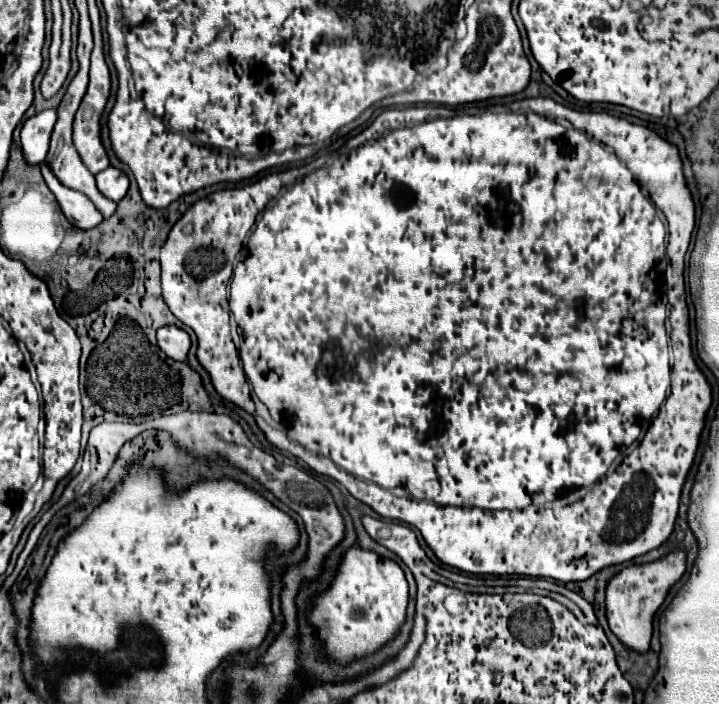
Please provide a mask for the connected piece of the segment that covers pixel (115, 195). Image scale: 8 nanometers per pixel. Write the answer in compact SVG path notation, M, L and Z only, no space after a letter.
M108 166L108 170L96 174L96 186L98 186L98 190L106 198L110 198L114 202L118 202L120 198L124 198L124 194L128 192L128 184L130 184L128 178L118 168L114 168L114 166Z

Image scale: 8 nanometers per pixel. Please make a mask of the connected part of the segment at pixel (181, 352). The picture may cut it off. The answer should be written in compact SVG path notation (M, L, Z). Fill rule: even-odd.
M162 326L158 330L158 346L160 346L160 350L166 352L168 358L184 362L188 358L192 342L190 342L188 332L184 332L182 328L178 328L178 326Z

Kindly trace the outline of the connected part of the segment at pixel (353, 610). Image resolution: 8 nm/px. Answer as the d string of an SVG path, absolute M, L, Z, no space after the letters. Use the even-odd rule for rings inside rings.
M352 548L346 552L336 580L316 598L310 622L318 626L326 650L336 660L350 660L386 644L404 622L408 604L408 582L402 568L376 552Z

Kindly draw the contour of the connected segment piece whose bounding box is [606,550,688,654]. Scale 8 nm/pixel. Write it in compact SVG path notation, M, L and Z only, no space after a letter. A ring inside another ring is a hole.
M676 550L664 558L658 558L648 564L634 564L626 566L618 574L608 580L606 586L606 618L612 634L630 650L644 654L650 650L652 630L654 630L654 614L662 606L668 596L668 590L684 576L686 572L686 558L684 550Z

